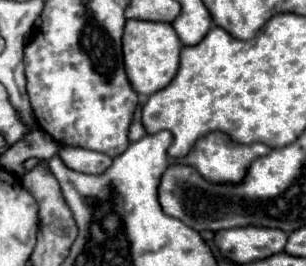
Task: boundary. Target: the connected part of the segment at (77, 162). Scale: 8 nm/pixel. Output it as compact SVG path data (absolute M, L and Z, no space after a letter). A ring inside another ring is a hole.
M73 146L61 148L59 158L63 160L63 164L67 164L67 168L75 168L77 172L85 172L85 174L101 174L111 164L111 158L107 154L85 148L73 148Z

